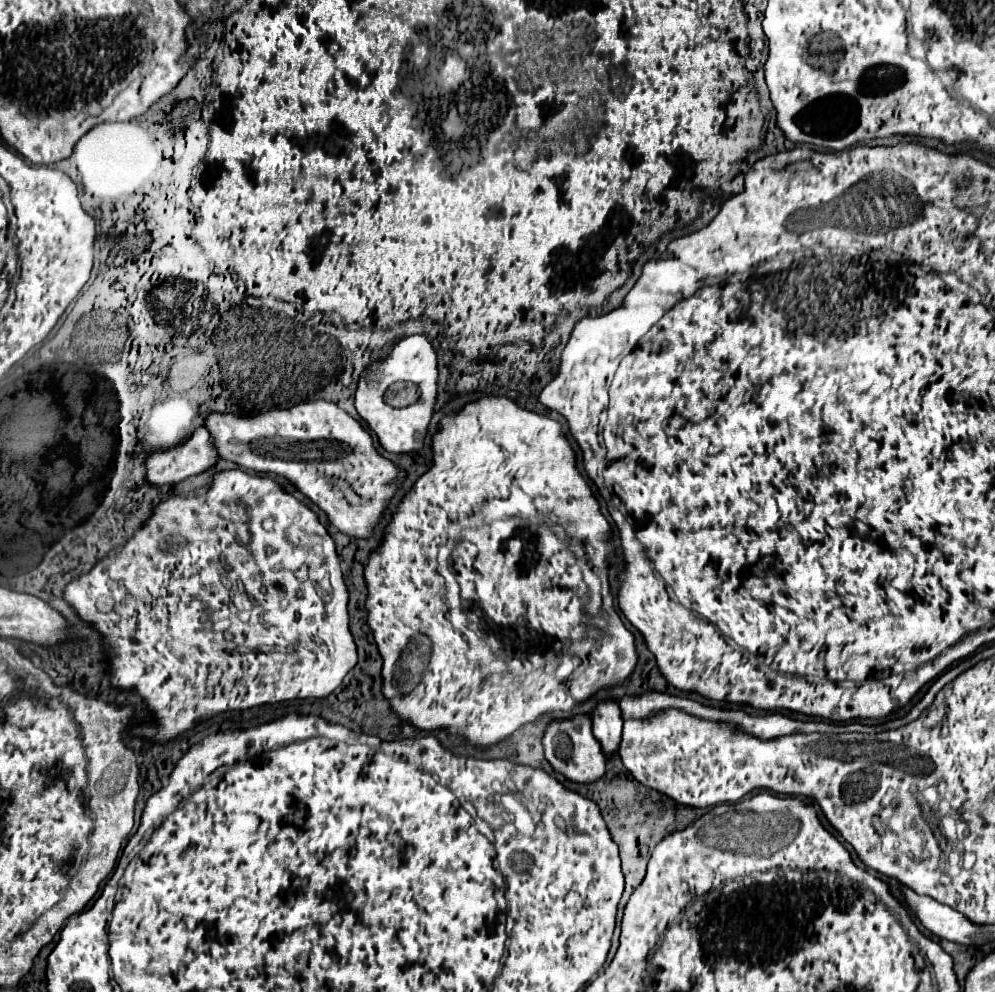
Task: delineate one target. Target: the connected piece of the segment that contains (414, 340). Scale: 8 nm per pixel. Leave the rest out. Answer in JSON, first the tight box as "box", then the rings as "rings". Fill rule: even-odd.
{"box":[354,336,436,454],"rings":[[[408,336],[400,342],[396,342],[390,348],[390,354],[386,358],[380,358],[372,362],[358,380],[356,400],[354,406],[360,414],[360,418],[368,424],[368,428],[378,436],[384,450],[402,454],[402,452],[414,452],[424,446],[426,438],[426,426],[430,424],[430,418],[434,414],[434,402],[436,402],[436,352],[432,350],[426,336]],[[404,380],[414,382],[420,386],[420,398],[416,404],[408,408],[392,408],[384,404],[384,392],[390,384]]]}

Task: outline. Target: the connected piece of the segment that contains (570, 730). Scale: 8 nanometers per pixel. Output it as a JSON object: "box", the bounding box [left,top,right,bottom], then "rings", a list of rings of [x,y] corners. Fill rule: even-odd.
{"box":[542,716,606,784],"rings":[[[574,716],[568,720],[552,722],[544,732],[542,744],[550,766],[570,782],[590,784],[600,780],[606,772],[606,758],[600,750],[598,740],[592,736],[592,722],[588,716]]]}

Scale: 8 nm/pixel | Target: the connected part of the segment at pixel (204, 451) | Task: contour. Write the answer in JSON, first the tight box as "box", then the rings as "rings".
{"box":[146,426,218,486],"rings":[[[200,426],[188,440],[182,440],[166,450],[152,450],[146,456],[146,482],[152,486],[176,484],[188,476],[196,476],[218,462],[212,448],[210,432]]]}

